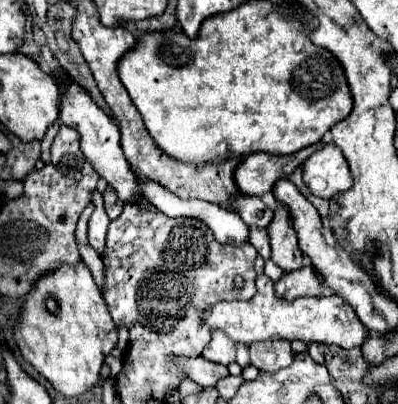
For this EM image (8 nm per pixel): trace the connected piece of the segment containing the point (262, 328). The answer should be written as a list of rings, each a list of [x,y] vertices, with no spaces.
[[[267,275],[257,277],[257,293],[249,301],[221,301],[211,307],[207,307],[201,315],[201,321],[211,329],[221,329],[227,333],[229,339],[237,343],[253,343],[253,341],[265,341],[265,339],[287,339],[287,341],[313,341],[323,345],[337,345],[343,349],[361,347],[363,339],[367,337],[365,327],[361,327],[361,321],[357,315],[353,315],[351,307],[345,307],[337,295],[325,295],[325,297],[297,297],[293,301],[287,301],[279,297],[273,289],[273,281]]]

